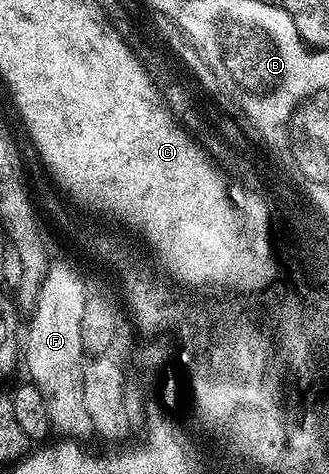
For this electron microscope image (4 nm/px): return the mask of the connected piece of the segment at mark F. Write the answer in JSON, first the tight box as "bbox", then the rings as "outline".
{"bbox":[24,263,95,438],"outline":[[[51,263],[46,269],[46,277],[42,279],[42,286],[38,292],[38,299],[34,307],[34,321],[30,329],[24,332],[24,372],[28,375],[29,383],[38,387],[40,394],[44,394],[44,402],[48,406],[48,418],[51,429],[59,432],[62,438],[80,438],[76,436],[95,435],[92,418],[88,418],[88,410],[84,406],[84,353],[81,344],[81,323],[84,317],[85,304],[88,299],[86,284],[66,264]]]}

